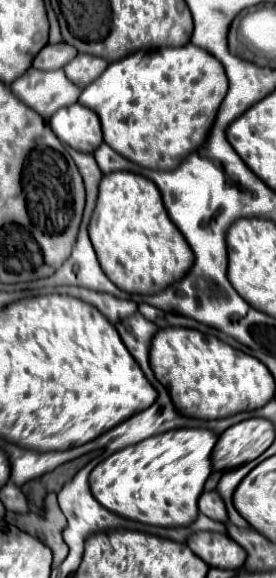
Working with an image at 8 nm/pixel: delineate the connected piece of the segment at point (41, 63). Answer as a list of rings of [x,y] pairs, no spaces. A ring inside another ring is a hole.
[[[57,43],[57,45],[47,45],[39,51],[39,55],[33,61],[35,69],[61,69],[65,67],[73,57],[77,55],[77,49],[73,49],[67,43]]]

